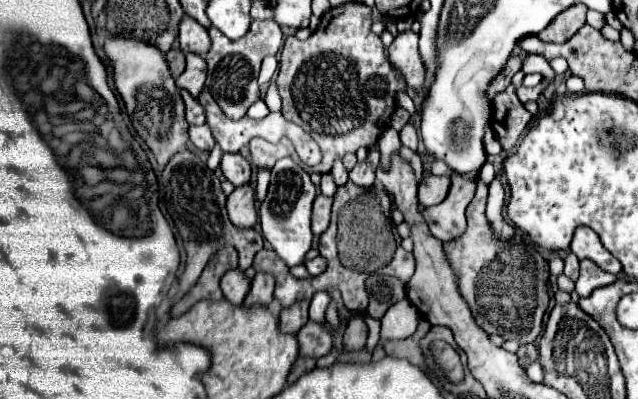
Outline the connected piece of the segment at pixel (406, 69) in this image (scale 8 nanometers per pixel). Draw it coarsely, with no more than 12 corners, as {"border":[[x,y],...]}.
{"border":[[401,32],[389,46],[389,62],[409,88],[421,88],[425,66],[417,34]]}

